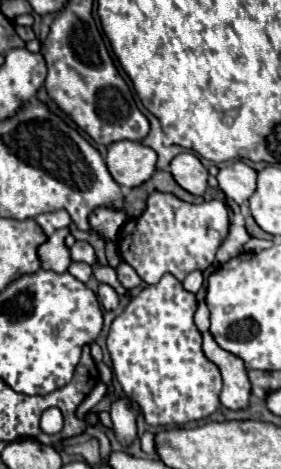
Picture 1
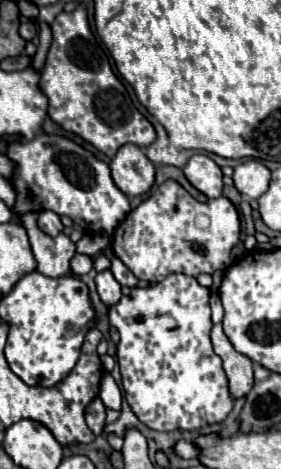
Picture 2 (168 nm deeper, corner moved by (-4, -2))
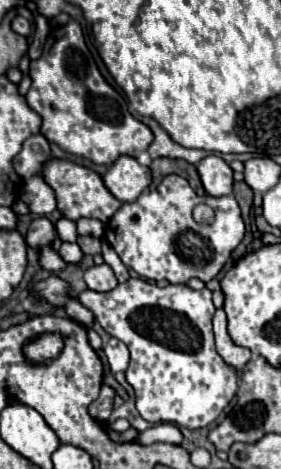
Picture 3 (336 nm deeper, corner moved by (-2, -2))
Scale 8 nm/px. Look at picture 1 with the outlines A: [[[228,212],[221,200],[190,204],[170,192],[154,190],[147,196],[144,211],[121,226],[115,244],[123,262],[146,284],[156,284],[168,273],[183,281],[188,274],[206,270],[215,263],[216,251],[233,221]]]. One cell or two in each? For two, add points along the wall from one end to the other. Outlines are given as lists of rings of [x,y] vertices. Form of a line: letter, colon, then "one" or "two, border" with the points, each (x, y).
A: one

